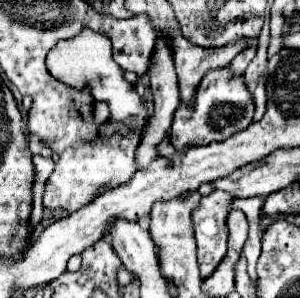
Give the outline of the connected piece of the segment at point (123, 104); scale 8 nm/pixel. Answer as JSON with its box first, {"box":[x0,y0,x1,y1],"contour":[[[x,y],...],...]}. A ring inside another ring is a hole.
{"box":[47,29,147,131],"contour":[[[85,29],[77,37],[57,43],[47,55],[47,67],[49,67],[49,73],[53,73],[53,77],[57,77],[59,81],[63,81],[71,87],[79,89],[81,85],[89,85],[95,101],[109,103],[113,119],[125,121],[137,131],[143,129],[145,117],[147,117],[143,101],[139,99],[137,91],[123,79],[123,71],[113,61],[111,45],[109,45],[109,39],[105,35]]]}

